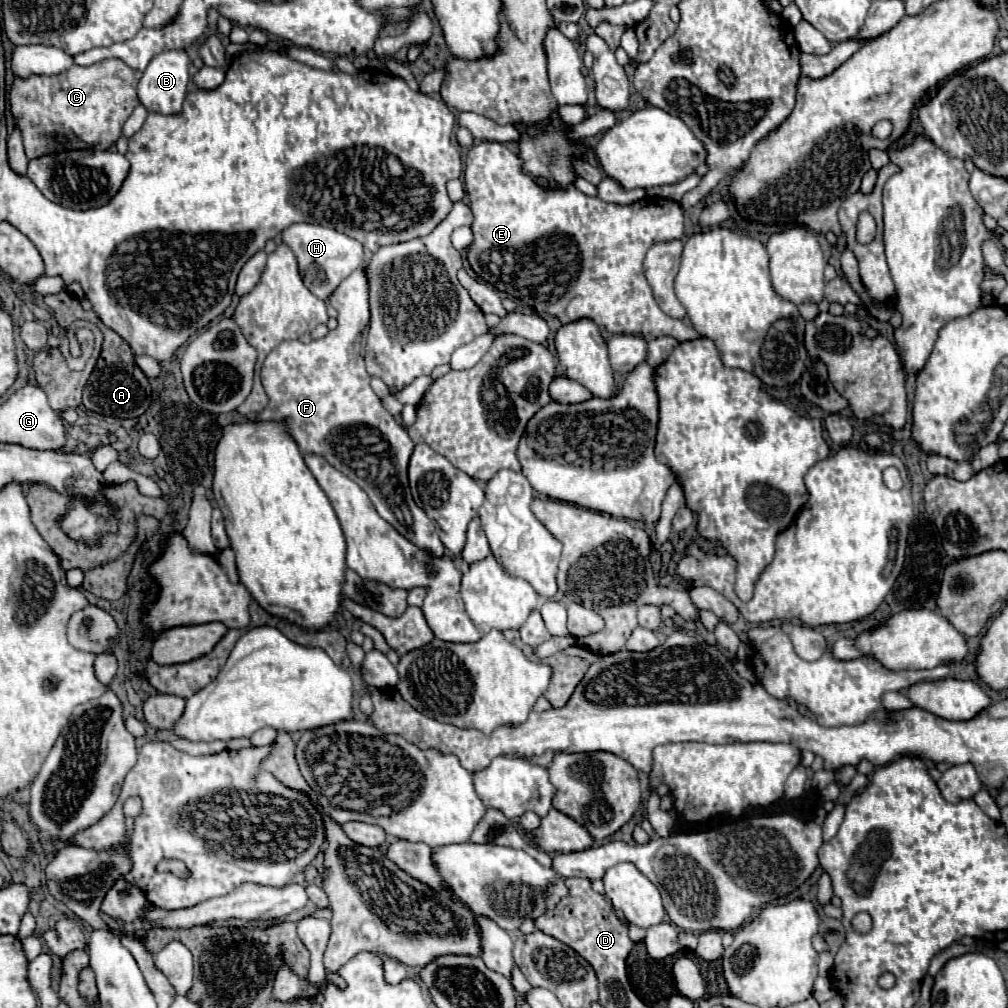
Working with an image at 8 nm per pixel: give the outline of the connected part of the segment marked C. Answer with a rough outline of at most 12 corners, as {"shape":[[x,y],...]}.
{"shape":[[118,58],[16,76],[26,158],[112,148],[142,72]]}

